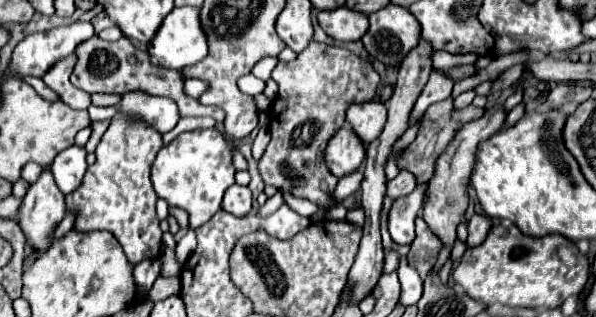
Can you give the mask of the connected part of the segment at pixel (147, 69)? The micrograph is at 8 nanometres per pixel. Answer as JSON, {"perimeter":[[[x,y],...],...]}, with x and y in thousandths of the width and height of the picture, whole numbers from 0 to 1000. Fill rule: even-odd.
{"perimeter":[[[164,110],[138,129],[128,161],[128,205],[121,224],[117,256],[148,293],[205,293],[205,287],[218,287],[218,281],[235,281],[255,300],[272,300],[289,312],[299,344],[302,344],[302,369],[359,369],[366,388],[372,388],[376,363],[369,338],[346,338],[339,325],[332,325],[332,312],[322,312],[315,300],[309,300],[305,268],[309,249],[302,237],[302,224],[285,224],[275,211],[258,211],[248,199],[248,167],[228,155],[218,123],[205,117],[195,136],[181,136],[174,123],[168,123]]]}

